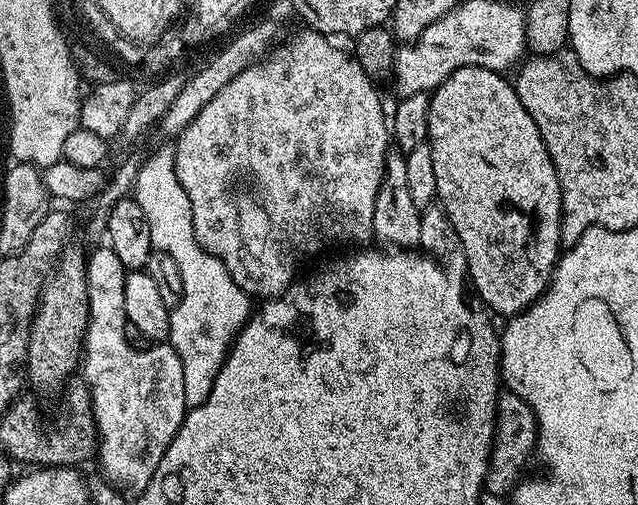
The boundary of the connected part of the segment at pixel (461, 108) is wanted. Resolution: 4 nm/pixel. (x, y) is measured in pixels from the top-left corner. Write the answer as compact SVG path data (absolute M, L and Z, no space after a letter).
M457 68L453 76L449 76L435 90L432 90L429 97L429 132L427 141L431 147L433 156L433 172L437 176L437 202L447 214L449 220L464 245L465 260L467 261L466 277L471 277L479 298L491 310L499 314L514 316L523 313L528 306L532 306L541 295L547 290L551 283L551 276L555 272L556 265L561 257L561 188L557 180L557 172L553 168L553 160L549 160L549 152L545 148L545 140L541 140L541 132L537 132L537 124L533 124L533 116L525 112L525 104L517 96L514 85L507 82L502 73L489 68Z

